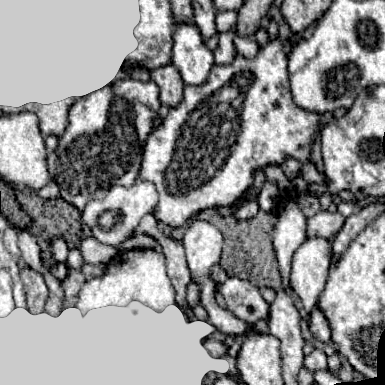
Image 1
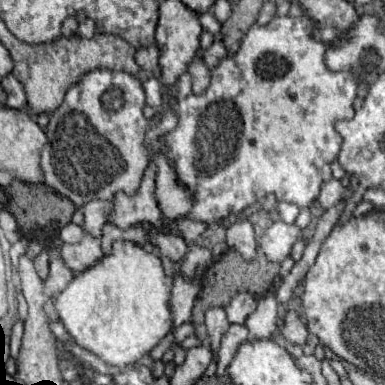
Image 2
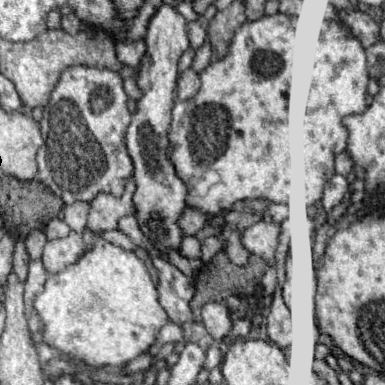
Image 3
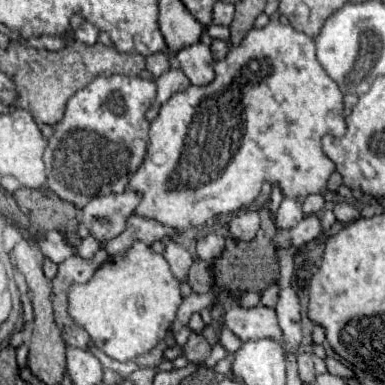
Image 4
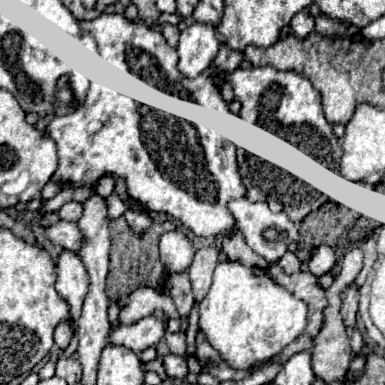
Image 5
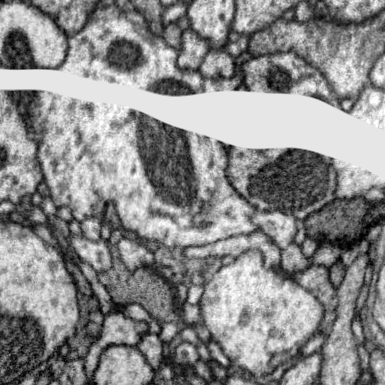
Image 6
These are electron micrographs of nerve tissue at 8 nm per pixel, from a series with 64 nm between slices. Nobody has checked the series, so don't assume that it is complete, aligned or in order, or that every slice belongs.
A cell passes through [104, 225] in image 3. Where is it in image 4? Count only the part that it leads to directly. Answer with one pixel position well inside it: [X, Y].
[263, 119]

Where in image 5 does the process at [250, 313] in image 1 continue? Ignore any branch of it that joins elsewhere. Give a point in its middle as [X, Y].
[143, 302]

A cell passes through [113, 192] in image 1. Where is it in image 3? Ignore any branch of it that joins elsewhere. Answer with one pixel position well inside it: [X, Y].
[76, 216]

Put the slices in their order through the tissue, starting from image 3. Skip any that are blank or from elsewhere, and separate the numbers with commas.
3, 2, 6, 4, 5, 1

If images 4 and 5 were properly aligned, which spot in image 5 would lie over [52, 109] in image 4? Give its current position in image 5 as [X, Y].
[336, 101]

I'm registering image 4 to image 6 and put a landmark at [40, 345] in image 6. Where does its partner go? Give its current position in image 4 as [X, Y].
[342, 338]

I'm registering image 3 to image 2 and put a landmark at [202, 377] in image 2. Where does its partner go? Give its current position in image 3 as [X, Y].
[200, 377]

